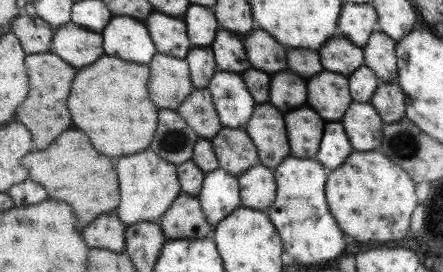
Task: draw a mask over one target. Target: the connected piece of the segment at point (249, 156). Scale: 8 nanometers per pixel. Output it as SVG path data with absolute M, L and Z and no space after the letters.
M223 127L211 141L219 167L235 178L259 161L257 149L244 128Z

